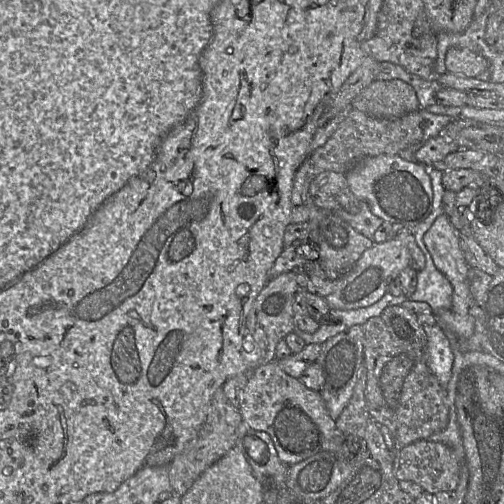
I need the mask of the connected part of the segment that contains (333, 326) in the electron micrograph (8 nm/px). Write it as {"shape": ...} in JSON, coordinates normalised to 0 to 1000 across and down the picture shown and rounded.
{"shape":[[[768,579],[750,599],[730,609],[698,615],[657,613],[647,637],[633,641],[633,651],[623,661],[609,661],[589,651],[583,659],[589,661],[607,683],[639,685],[655,671],[702,645],[720,645],[738,629],[754,629],[764,611],[772,607],[792,607],[810,593],[804,583],[798,583],[798,587],[782,587]]]}

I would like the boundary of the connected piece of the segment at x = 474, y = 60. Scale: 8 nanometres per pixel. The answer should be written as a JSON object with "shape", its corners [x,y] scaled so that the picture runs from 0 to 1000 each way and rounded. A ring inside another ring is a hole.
{"shape":[[[895,93],[885,105],[883,131],[897,147],[944,155],[968,139],[970,125],[956,109],[927,95]]]}

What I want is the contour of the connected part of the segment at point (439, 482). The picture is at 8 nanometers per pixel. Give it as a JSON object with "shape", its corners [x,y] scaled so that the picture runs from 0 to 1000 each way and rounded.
{"shape":[[[831,873],[784,899],[780,938],[792,954],[819,956],[857,982],[899,976],[909,960],[913,931],[907,907],[885,881],[869,875]]]}

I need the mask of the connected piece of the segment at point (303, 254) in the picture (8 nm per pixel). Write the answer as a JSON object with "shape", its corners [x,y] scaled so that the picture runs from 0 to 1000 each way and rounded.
{"shape":[[[615,476],[585,478],[565,492],[534,538],[534,556],[575,538],[597,538],[609,518],[631,518],[631,488]]]}

